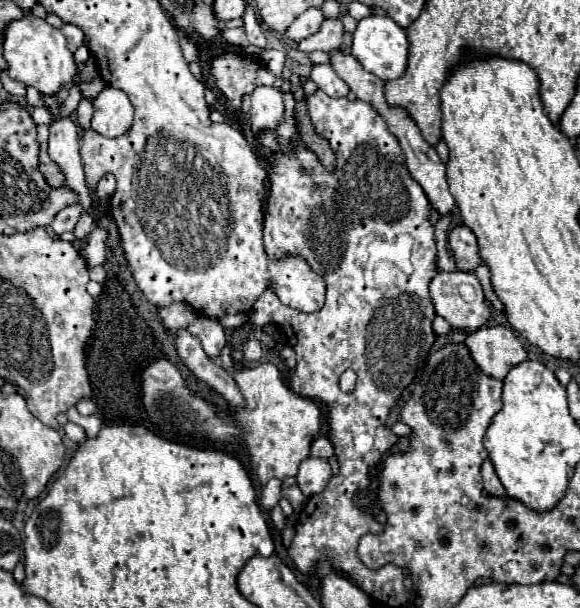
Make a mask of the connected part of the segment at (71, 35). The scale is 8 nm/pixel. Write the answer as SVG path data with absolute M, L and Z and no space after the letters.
M67 23L67 25L63 25L61 31L63 31L63 35L67 37L67 47L69 47L69 49L75 51L75 49L79 49L79 47L83 45L83 31L81 31L79 27Z

